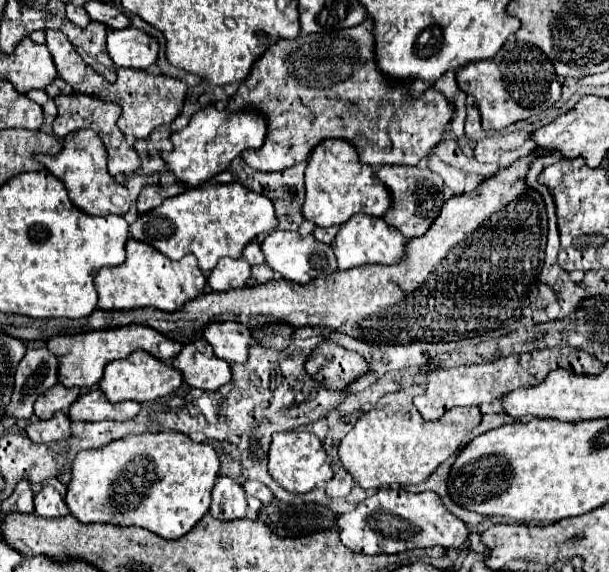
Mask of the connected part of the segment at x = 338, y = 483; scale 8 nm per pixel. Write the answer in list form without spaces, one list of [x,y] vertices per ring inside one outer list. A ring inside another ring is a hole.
[[[334,467],[334,477],[326,483],[326,493],[328,497],[348,497],[354,481],[350,473],[344,467]]]

